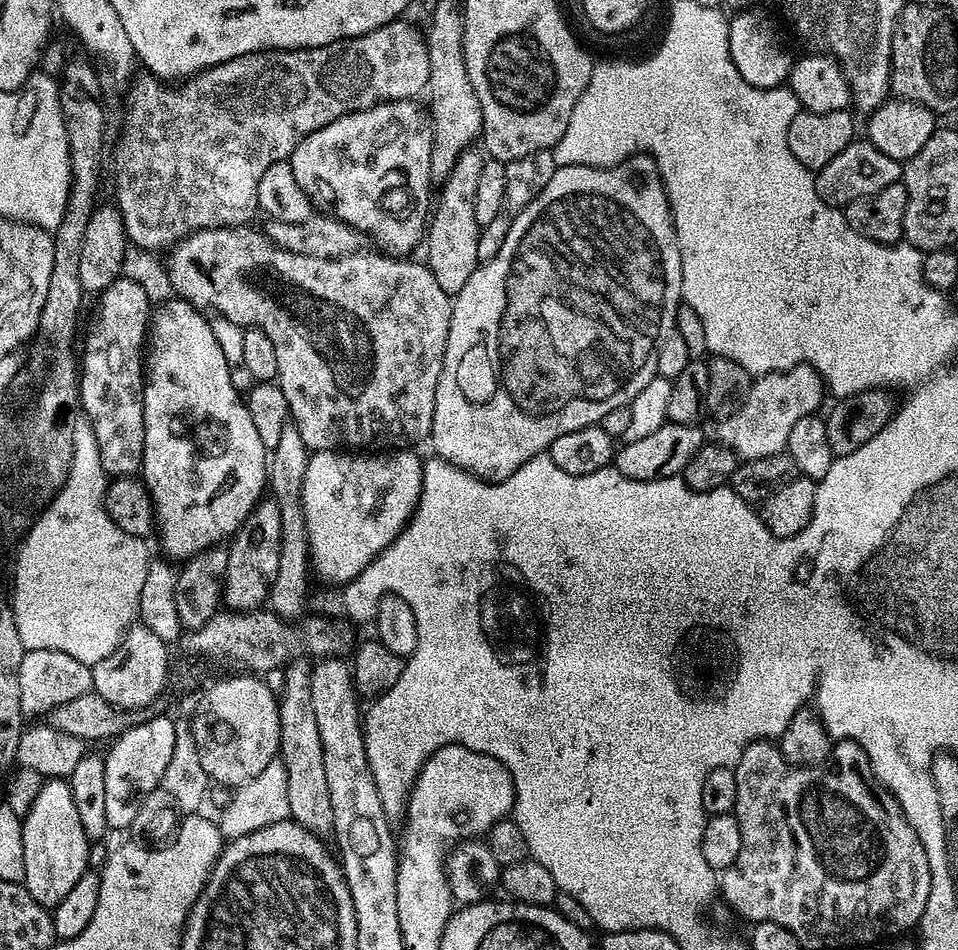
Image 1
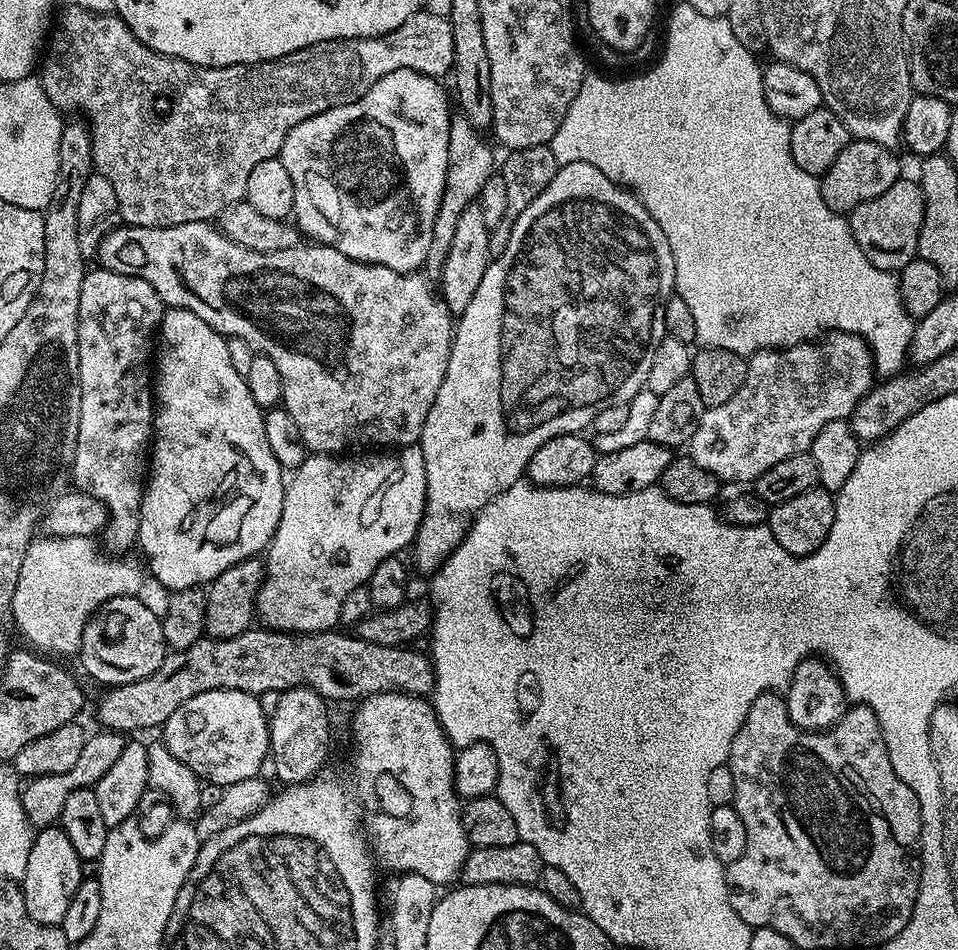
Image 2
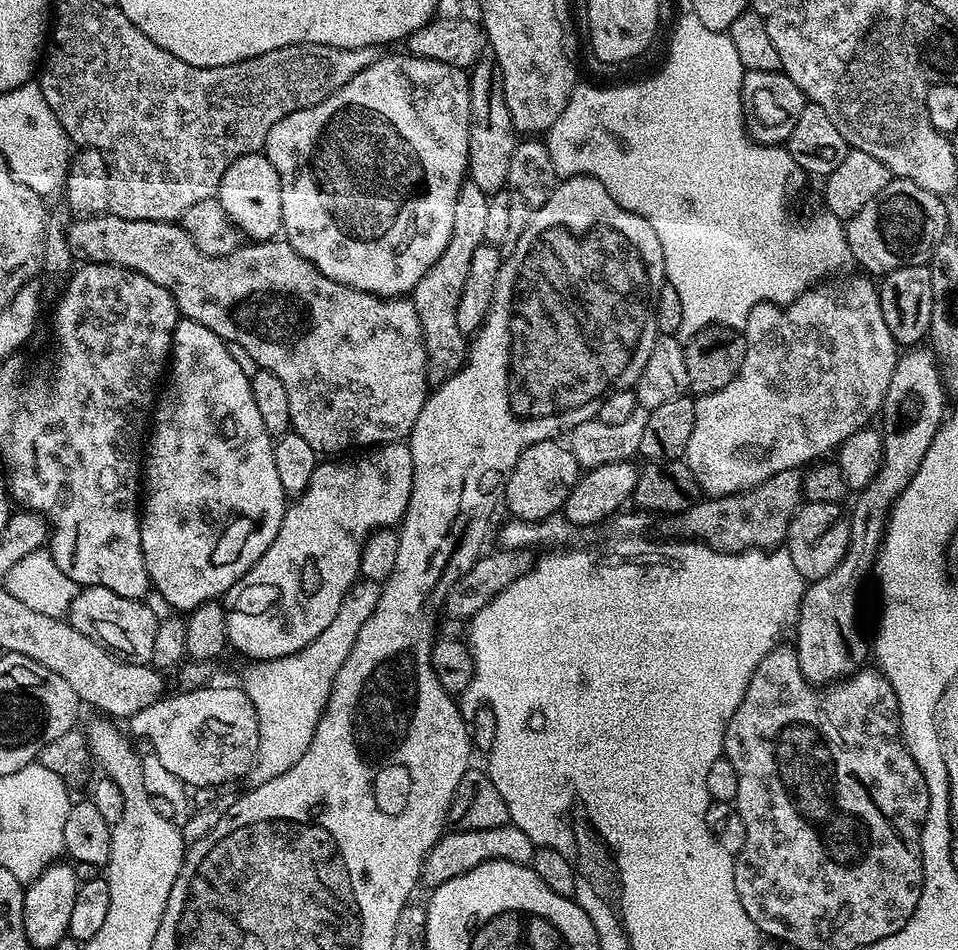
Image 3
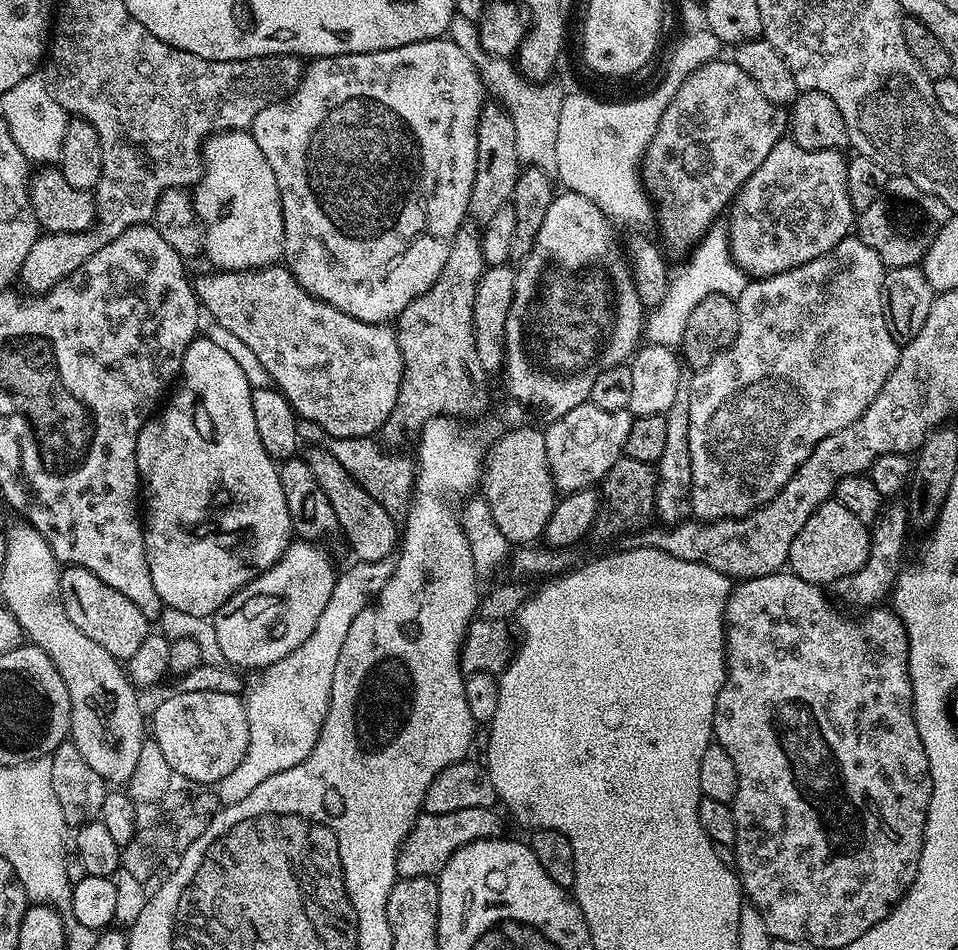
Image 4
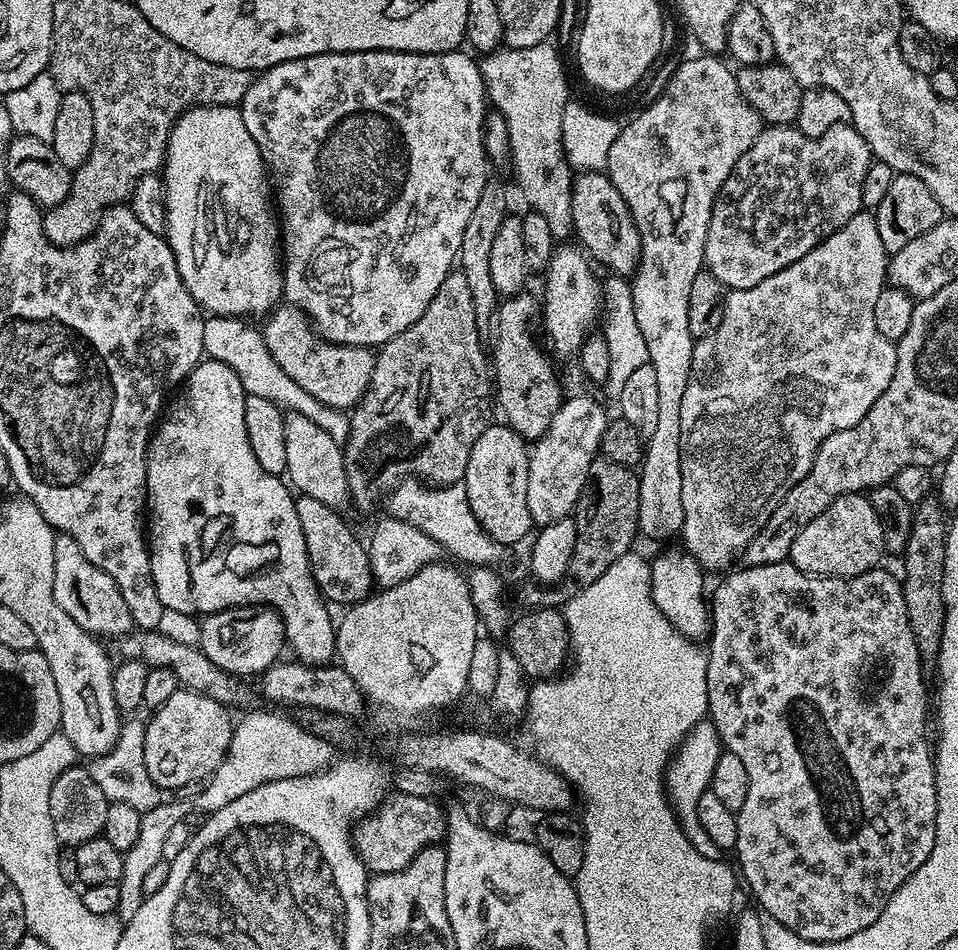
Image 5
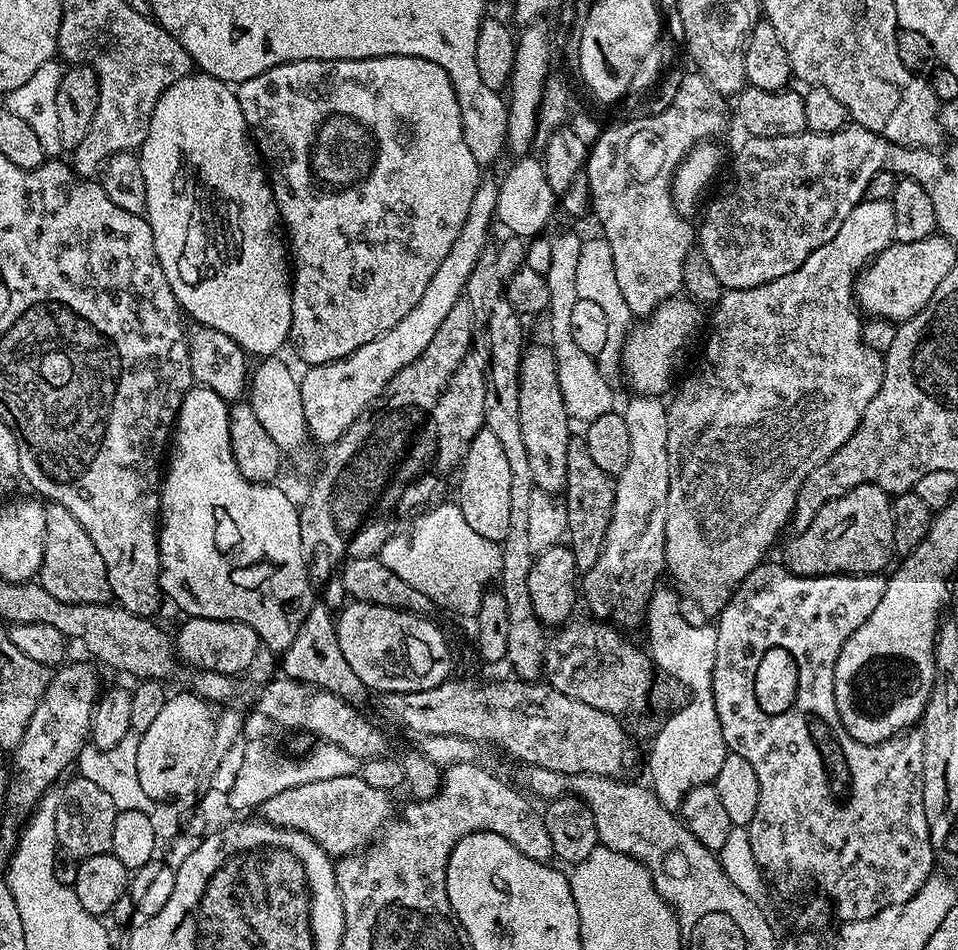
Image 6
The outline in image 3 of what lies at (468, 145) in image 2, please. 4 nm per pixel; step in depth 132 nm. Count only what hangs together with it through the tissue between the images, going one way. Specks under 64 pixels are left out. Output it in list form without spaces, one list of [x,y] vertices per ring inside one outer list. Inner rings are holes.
[[[466,182],[460,188],[458,203],[454,206],[454,230],[450,230],[450,242],[442,250],[442,258],[422,274],[422,282],[414,286],[410,299],[418,318],[422,322],[422,338],[428,355],[428,378],[439,386],[449,380],[468,359],[469,341],[458,330],[458,298],[462,298],[462,286],[466,286],[466,273],[470,270],[470,258],[474,250],[482,246],[486,234],[486,217],[489,193],[478,190],[478,186]]]

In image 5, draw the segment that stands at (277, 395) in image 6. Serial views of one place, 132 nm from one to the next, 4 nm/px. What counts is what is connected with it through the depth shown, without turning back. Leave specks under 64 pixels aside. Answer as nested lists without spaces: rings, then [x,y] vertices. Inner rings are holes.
[[[291,413],[285,419],[285,426],[285,475],[291,487],[301,495],[326,502],[331,508],[343,509],[342,506],[350,502],[343,447],[326,430],[300,414]]]

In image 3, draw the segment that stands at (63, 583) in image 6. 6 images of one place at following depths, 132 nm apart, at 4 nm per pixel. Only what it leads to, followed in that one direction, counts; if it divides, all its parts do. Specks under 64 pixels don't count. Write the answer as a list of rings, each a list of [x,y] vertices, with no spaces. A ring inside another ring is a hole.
[[[89,584],[77,591],[66,613],[66,619],[74,626],[74,630],[82,630],[86,638],[98,642],[121,660],[128,660],[132,664],[146,664],[152,659],[154,634],[158,634],[160,621],[144,600],[122,598],[122,594],[106,590],[106,586]]]

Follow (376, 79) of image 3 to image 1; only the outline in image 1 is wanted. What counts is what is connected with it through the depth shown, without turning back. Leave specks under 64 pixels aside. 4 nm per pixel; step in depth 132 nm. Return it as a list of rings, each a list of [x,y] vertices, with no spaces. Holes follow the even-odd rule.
[[[415,99],[411,100],[385,100],[375,104],[373,108],[366,110],[358,110],[346,114],[342,118],[338,118],[334,122],[330,122],[326,126],[322,126],[322,130],[314,130],[314,134],[310,134],[306,138],[302,138],[302,142],[298,142],[298,146],[290,157],[290,163],[294,170],[294,178],[298,178],[298,186],[302,186],[302,190],[306,190],[306,194],[312,200],[313,205],[317,209],[323,210],[325,213],[331,214],[339,218],[342,222],[346,222],[350,226],[354,226],[359,232],[364,233],[369,241],[372,240],[377,249],[381,253],[387,254],[393,258],[404,258],[416,247],[421,247],[422,241],[426,236],[426,225],[430,219],[430,204],[428,208],[428,184],[433,183],[430,174],[430,150],[432,149],[432,121],[425,109],[416,105]]]

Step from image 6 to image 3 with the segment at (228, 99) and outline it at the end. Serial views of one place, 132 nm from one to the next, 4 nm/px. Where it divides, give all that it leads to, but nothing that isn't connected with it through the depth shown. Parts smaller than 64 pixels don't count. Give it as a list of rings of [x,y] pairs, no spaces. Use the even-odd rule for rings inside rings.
[[[255,152],[238,158],[220,180],[218,199],[222,210],[249,241],[263,242],[279,237],[282,232],[282,186],[278,170],[268,157]]]

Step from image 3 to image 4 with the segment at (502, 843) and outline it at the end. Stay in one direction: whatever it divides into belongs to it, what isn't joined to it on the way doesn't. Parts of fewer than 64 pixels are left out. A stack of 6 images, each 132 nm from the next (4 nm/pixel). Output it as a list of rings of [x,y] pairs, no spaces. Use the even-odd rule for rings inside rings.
[[[491,807],[454,810],[454,814],[438,814],[437,816],[421,814],[400,848],[400,857],[396,860],[397,873],[403,878],[439,877],[440,872],[446,866],[446,862],[450,862],[450,858],[458,850],[462,850],[462,846],[479,840],[494,840],[501,835],[500,816],[496,811],[495,807]]]

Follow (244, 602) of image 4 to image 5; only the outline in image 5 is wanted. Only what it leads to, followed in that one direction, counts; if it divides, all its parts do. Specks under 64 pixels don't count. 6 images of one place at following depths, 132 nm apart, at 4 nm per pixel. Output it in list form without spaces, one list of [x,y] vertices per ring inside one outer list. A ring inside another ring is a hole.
[[[227,608],[205,615],[200,622],[198,647],[204,651],[206,658],[210,658],[210,662],[214,662],[214,666],[231,672],[233,676],[249,678],[248,676],[262,674],[270,665],[281,659],[280,651],[285,651],[286,648],[284,624],[280,621],[280,614],[273,608]]]

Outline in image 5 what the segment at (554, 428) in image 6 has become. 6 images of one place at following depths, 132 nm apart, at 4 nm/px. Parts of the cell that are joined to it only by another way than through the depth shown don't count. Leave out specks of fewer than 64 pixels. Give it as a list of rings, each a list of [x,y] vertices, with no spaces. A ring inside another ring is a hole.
[[[525,290],[499,301],[494,335],[491,337],[492,348],[490,344],[495,403],[499,411],[500,408],[504,411],[503,419],[508,427],[514,429],[525,442],[535,442],[546,434],[546,430],[550,430],[550,422],[554,422],[554,414],[558,414],[562,403],[560,380],[556,377],[555,366],[552,365],[553,357],[542,347],[538,336],[536,341],[536,336],[532,333],[535,328],[537,331],[542,304],[530,292]]]

